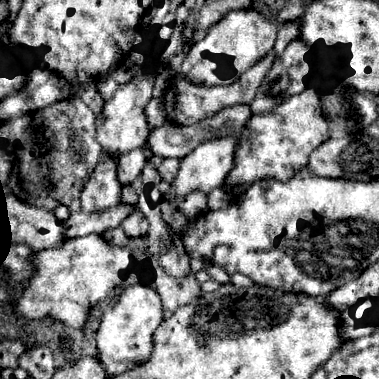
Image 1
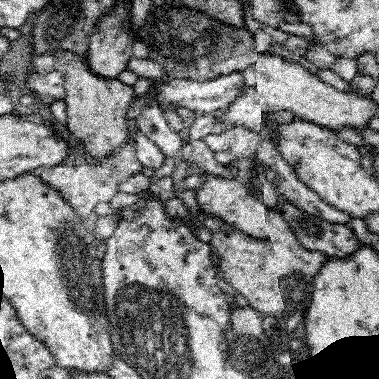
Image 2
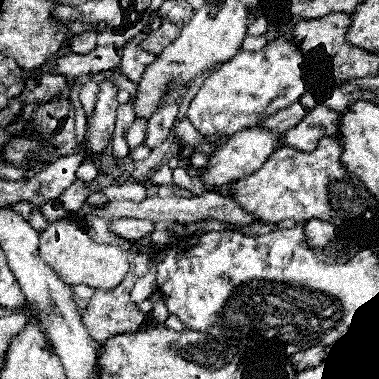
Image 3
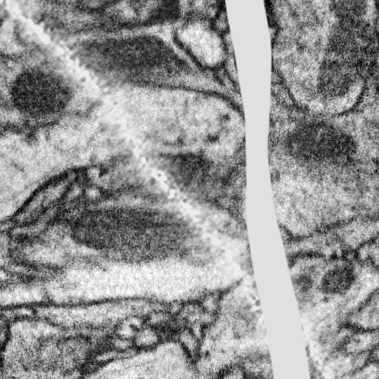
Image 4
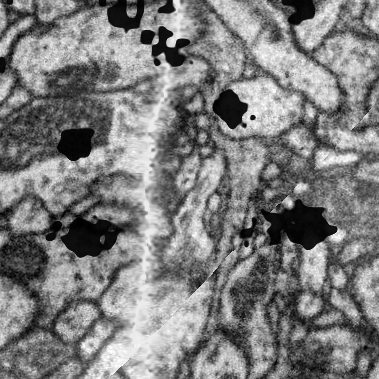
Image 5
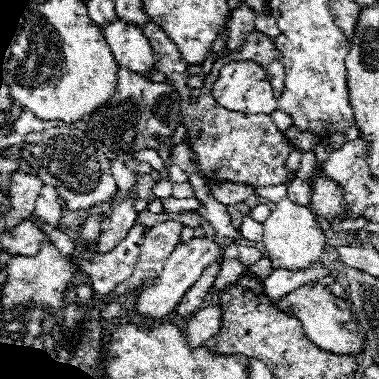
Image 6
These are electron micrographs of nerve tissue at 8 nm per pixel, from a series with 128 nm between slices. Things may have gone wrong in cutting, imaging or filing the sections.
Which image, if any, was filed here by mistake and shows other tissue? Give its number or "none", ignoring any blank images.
4

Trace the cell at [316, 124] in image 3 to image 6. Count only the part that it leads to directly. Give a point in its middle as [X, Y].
[127, 6]

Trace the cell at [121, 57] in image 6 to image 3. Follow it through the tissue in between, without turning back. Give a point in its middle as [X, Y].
[242, 152]

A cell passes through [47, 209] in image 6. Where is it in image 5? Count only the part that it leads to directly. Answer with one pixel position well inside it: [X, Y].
[308, 306]

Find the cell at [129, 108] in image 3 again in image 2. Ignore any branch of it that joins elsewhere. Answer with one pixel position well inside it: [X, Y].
[201, 127]

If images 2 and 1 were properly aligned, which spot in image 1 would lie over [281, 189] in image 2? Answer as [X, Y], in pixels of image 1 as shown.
[247, 93]

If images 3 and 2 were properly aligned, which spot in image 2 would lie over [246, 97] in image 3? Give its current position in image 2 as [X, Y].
[327, 169]

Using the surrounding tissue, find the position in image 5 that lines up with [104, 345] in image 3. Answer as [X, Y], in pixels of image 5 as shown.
[223, 33]

